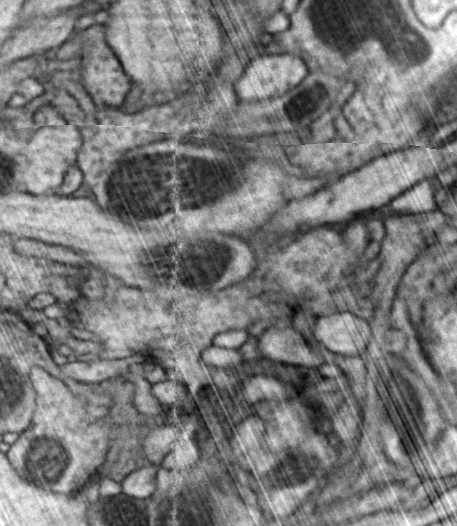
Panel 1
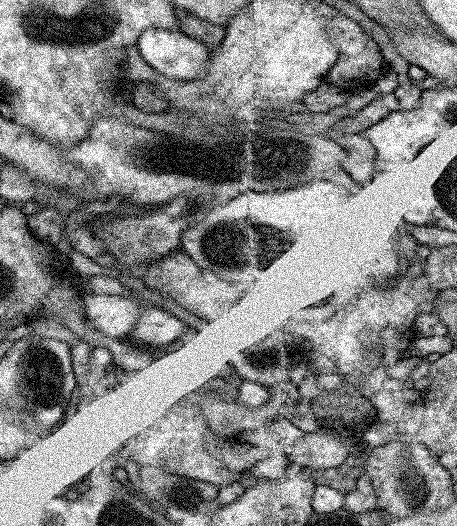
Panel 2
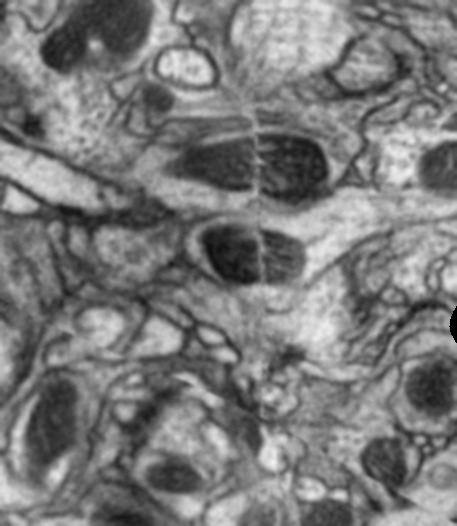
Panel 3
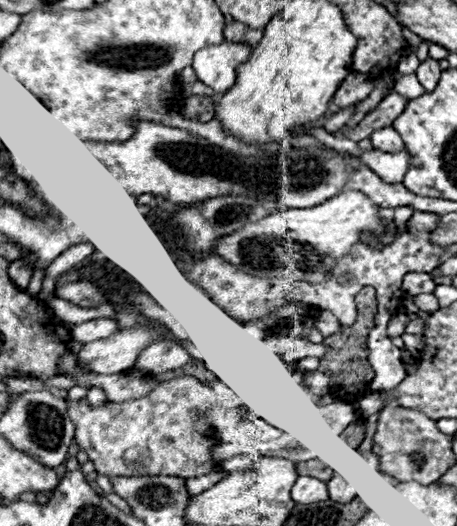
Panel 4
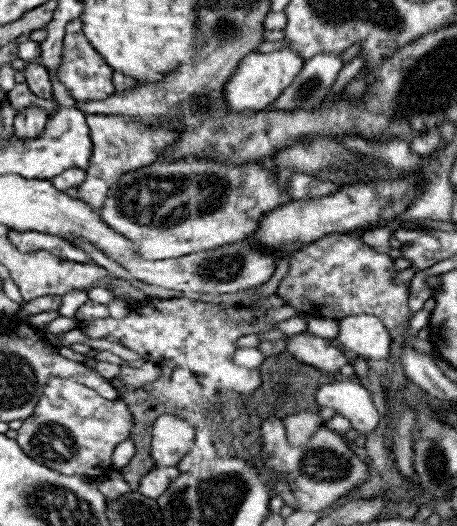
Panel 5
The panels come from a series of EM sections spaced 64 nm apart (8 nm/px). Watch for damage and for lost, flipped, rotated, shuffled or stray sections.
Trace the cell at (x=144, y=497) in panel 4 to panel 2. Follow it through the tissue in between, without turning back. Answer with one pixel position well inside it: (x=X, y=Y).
(x=190, y=504)

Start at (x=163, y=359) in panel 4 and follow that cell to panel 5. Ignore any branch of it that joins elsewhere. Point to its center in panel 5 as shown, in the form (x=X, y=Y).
(x=312, y=351)

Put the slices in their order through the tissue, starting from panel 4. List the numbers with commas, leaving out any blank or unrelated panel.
4, 2, 3, 1, 5

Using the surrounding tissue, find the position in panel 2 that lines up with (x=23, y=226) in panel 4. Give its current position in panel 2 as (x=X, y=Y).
(x=36, y=181)

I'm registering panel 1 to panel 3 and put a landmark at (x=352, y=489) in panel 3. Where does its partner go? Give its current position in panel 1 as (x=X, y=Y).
(x=96, y=481)

